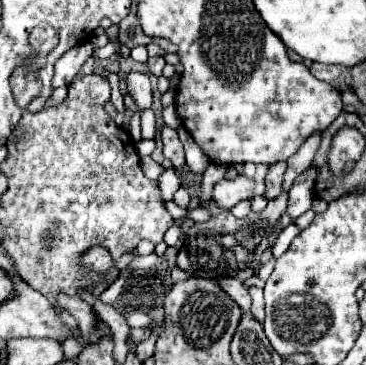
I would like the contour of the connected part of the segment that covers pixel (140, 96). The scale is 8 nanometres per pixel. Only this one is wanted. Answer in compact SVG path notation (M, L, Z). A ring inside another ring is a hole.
M129 73L127 75L127 91L133 97L133 101L137 103L139 115L143 111L151 109L153 93L151 93L151 83L149 83L147 75L143 75L143 73Z

